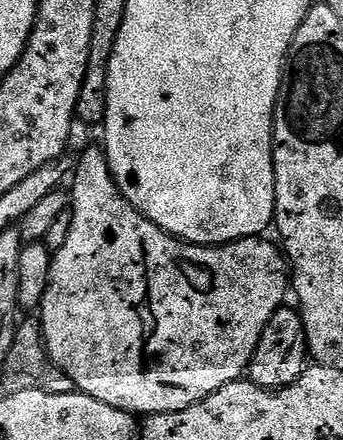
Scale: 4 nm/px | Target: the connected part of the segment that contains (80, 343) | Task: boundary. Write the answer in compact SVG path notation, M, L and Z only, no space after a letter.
M101 147L89 149L81 158L76 158L71 181L71 231L67 231L67 243L63 243L63 247L59 247L53 253L47 291L39 310L45 350L53 362L73 380L74 386L80 392L91 395L91 399L99 399L99 403L107 403L111 407L123 410L124 413L134 415L183 411L205 401L207 395L219 391L219 387L242 380L243 374L249 368L251 355L255 355L255 347L259 347L263 327L267 327L267 323L271 323L271 315L275 315L275 311L286 304L285 289L287 293L291 281L286 270L285 273L281 270L282 258L279 256L278 246L273 246L261 237L244 237L241 241L228 241L225 245L190 245L187 241L164 233L158 225L148 221L138 209L131 207L126 197L122 197L109 170L105 150Z

